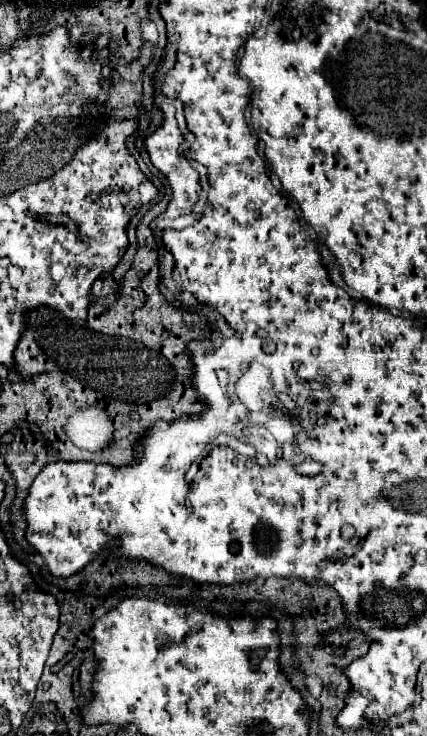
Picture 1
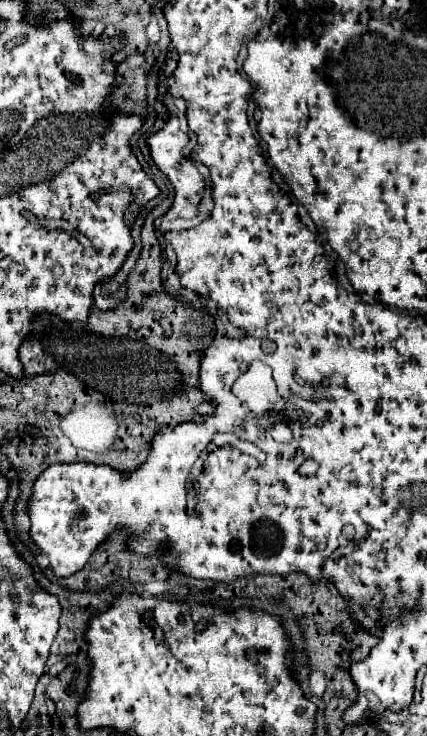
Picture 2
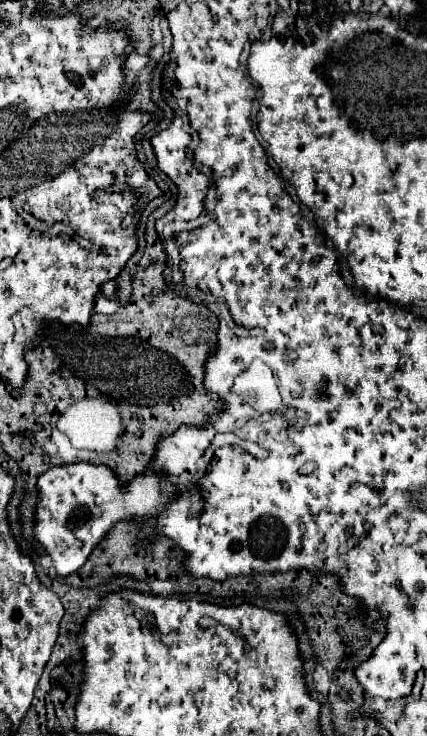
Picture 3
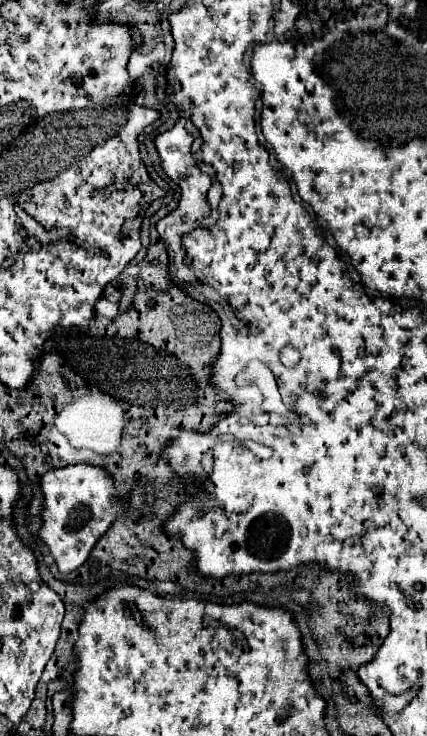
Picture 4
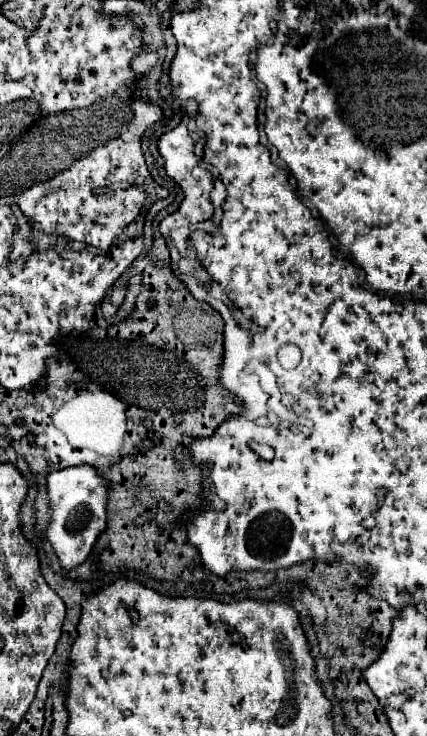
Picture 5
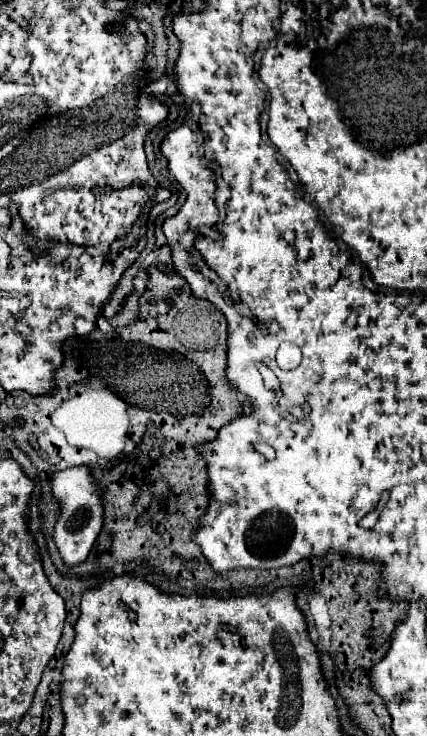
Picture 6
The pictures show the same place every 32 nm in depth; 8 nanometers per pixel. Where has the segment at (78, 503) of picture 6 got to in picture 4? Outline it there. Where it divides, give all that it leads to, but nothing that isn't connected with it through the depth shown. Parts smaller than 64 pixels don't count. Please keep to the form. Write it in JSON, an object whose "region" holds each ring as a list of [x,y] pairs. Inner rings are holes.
{"region":[[[76,464],[46,472],[42,476],[44,490],[44,526],[40,538],[50,546],[52,556],[62,574],[80,568],[98,538],[122,514],[114,498],[114,482],[104,468],[90,464]]]}

